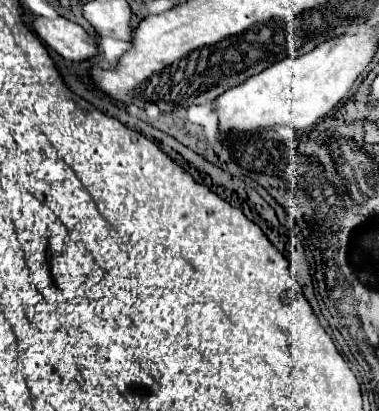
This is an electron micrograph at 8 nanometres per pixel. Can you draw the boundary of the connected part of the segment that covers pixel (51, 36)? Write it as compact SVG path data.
M36 16L32 20L32 28L50 48L54 48L68 62L80 64L98 56L96 40L82 26L66 18L50 20Z

